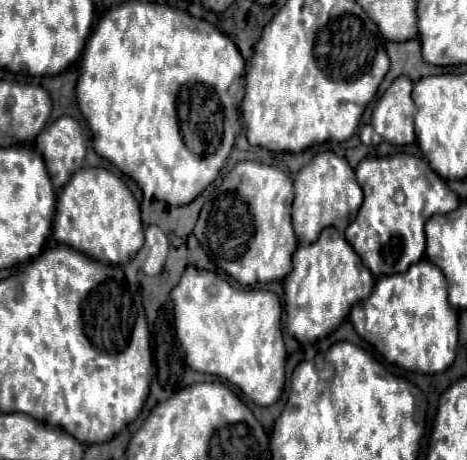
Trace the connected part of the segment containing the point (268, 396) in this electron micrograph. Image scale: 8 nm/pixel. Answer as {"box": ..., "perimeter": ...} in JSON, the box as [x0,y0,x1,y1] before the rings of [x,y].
{"box":[171,266,285,406],"perimeter":[[[187,266],[179,284],[171,290],[175,332],[185,350],[187,364],[205,374],[219,376],[229,384],[237,386],[247,400],[257,406],[273,406],[285,386],[285,344],[281,336],[281,302],[275,292],[269,290],[247,290],[231,286],[223,276],[209,270]]]}

